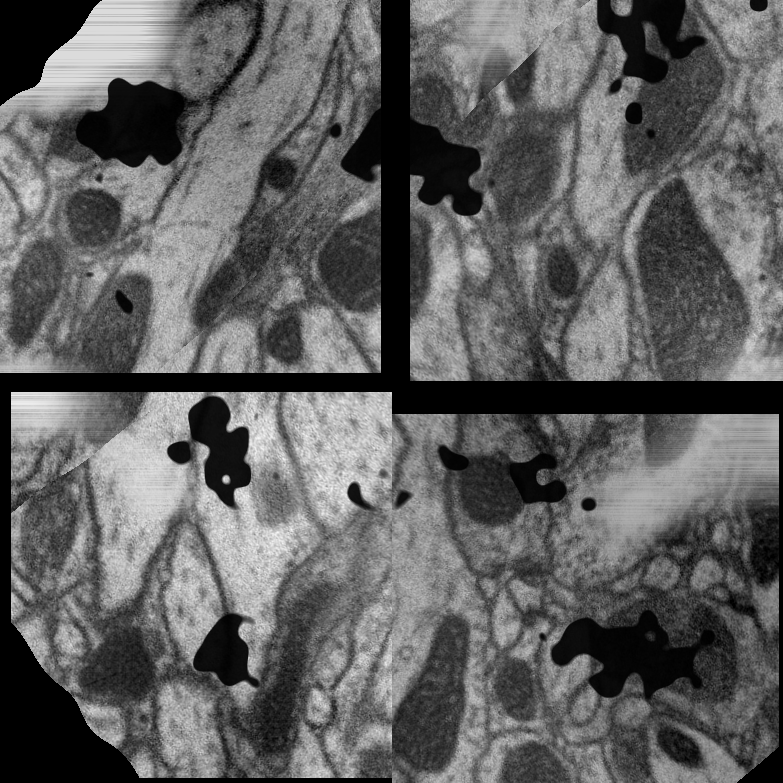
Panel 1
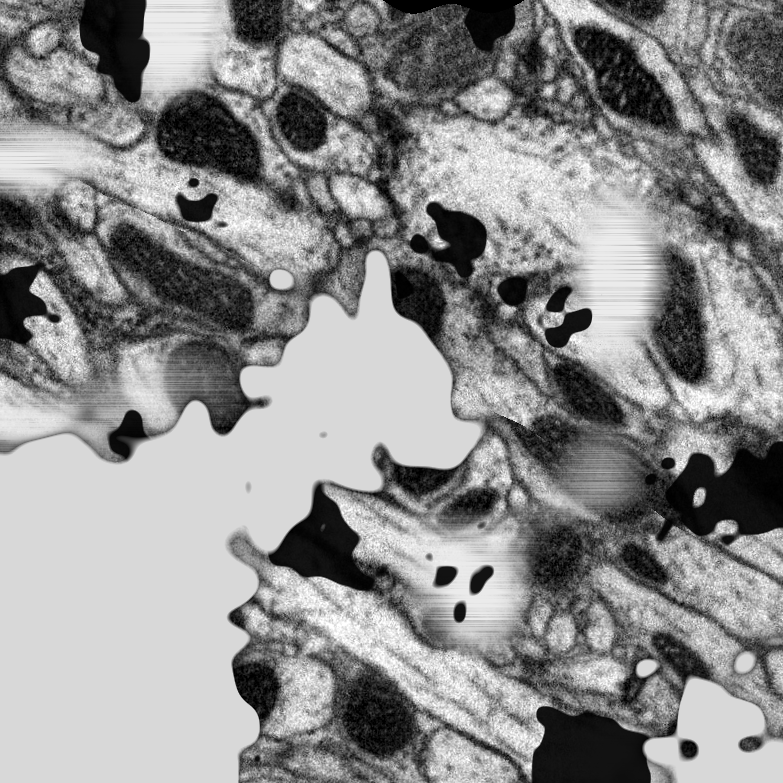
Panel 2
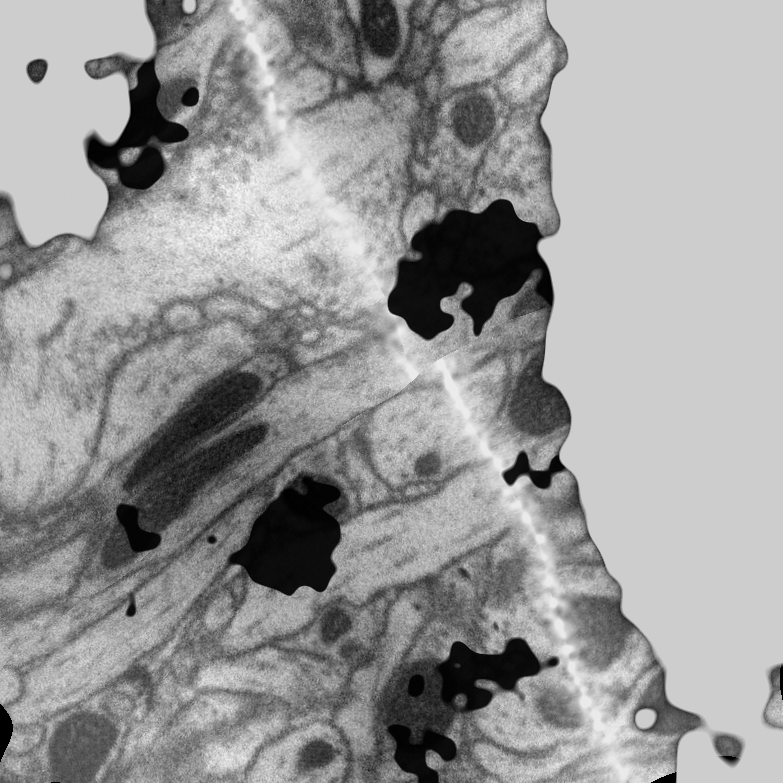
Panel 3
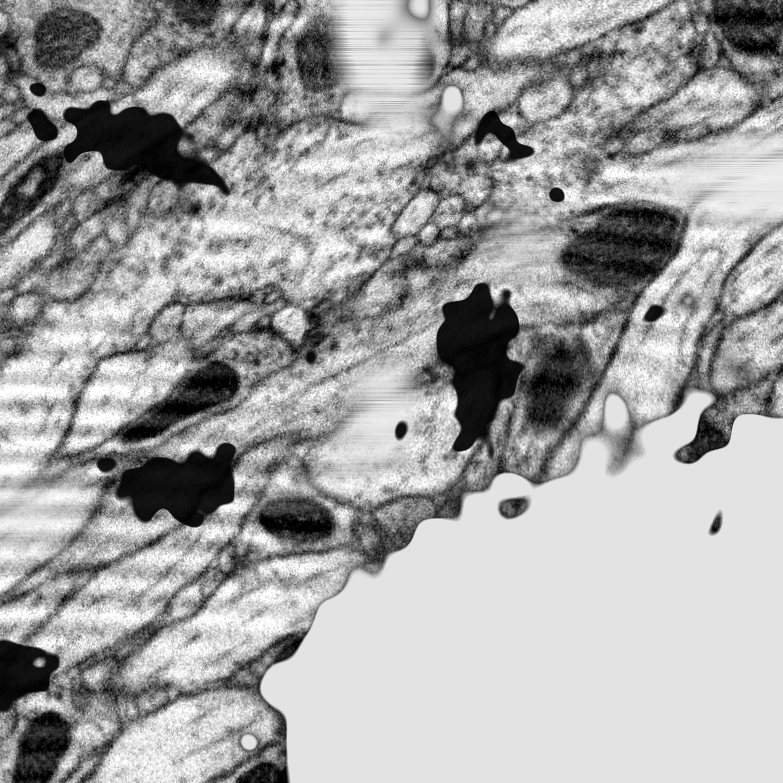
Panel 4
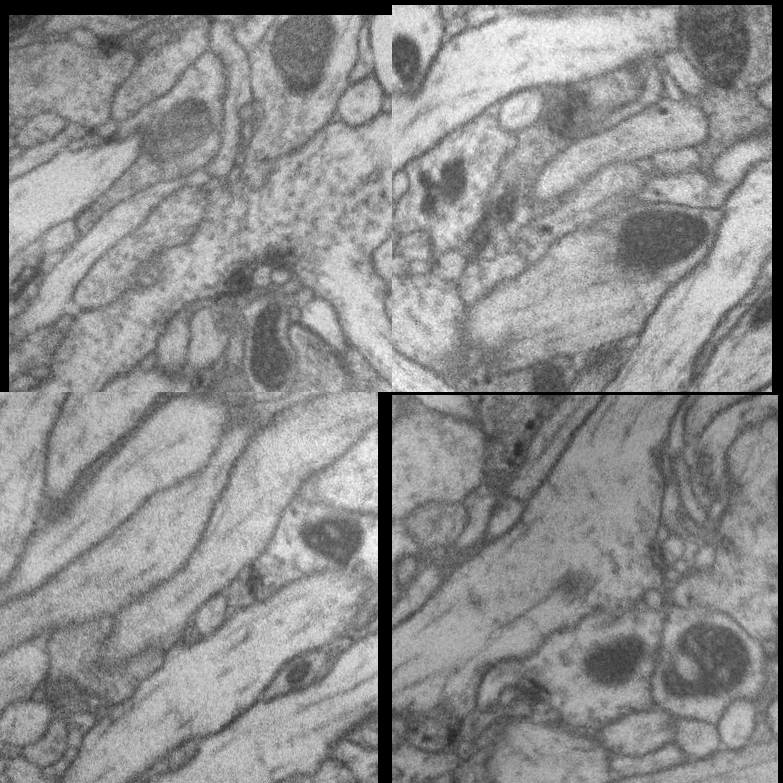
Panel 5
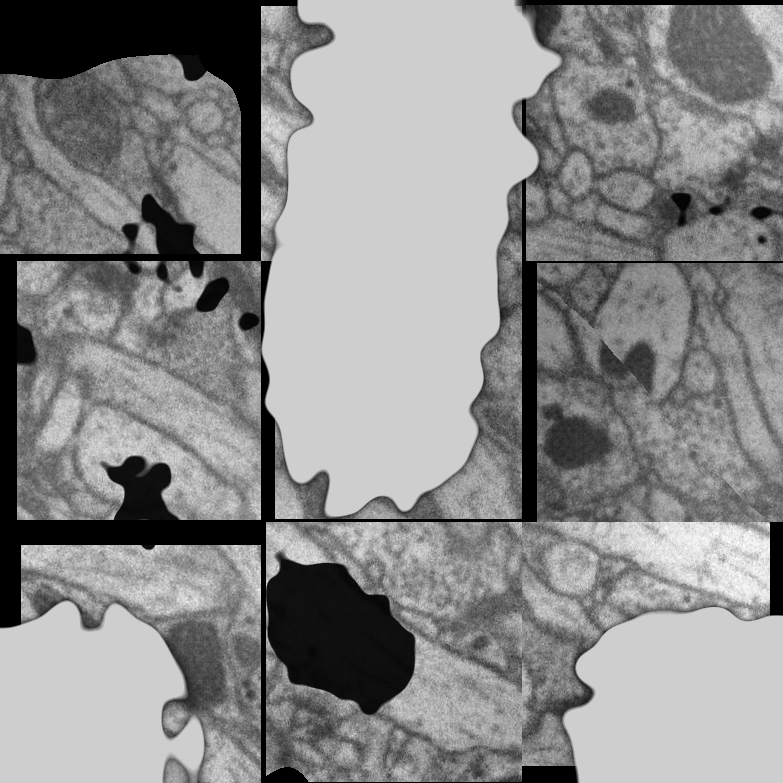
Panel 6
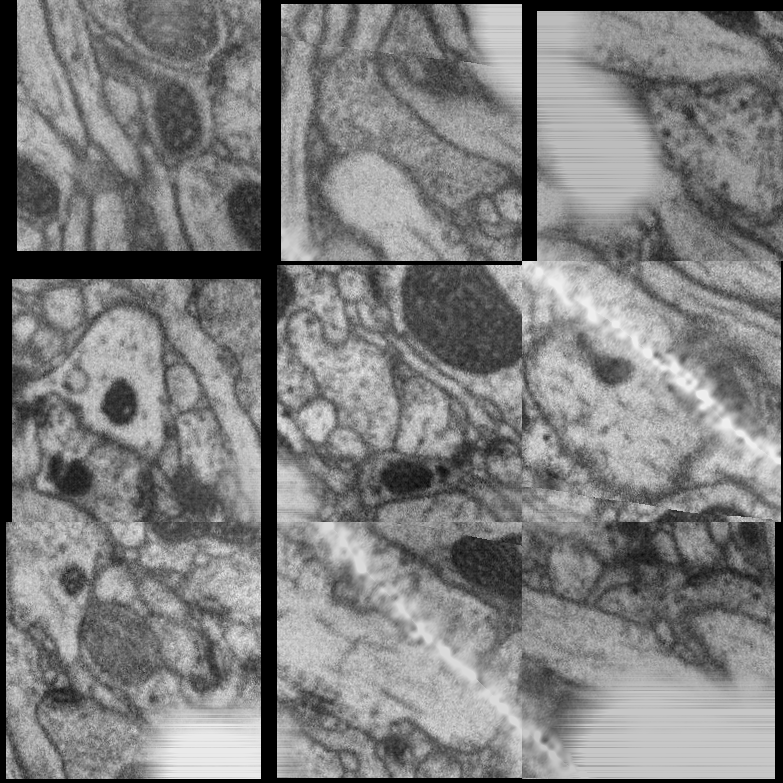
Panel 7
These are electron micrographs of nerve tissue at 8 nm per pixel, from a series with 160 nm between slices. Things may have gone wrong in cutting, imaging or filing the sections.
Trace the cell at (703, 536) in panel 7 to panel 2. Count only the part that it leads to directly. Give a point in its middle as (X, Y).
(356, 198)

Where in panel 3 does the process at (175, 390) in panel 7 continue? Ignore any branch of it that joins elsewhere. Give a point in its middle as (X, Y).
(309, 87)

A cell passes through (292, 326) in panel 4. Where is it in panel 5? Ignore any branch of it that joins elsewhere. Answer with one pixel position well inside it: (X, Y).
(321, 317)

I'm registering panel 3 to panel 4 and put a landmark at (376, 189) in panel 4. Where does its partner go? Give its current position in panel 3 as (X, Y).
(365, 199)

